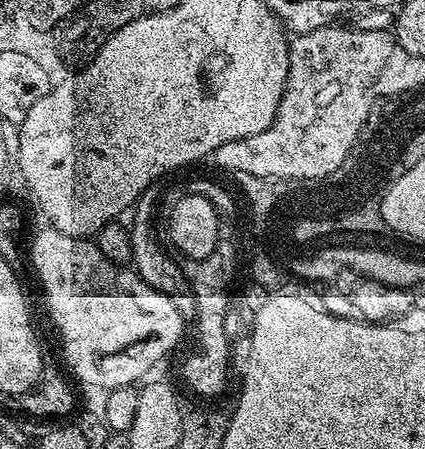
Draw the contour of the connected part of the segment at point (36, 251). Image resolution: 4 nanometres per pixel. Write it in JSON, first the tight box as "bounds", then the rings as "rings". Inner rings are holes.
{"bounds":[29,226,185,388],"rings":[[[48,226],[42,228],[29,248],[29,256],[41,279],[53,324],[61,331],[61,348],[69,363],[68,371],[74,377],[77,375],[82,385],[91,388],[136,385],[142,378],[148,377],[152,373],[149,371],[180,342],[185,320],[177,309],[178,301],[145,284],[135,274],[130,275],[129,288],[120,288],[119,278],[99,278],[99,258],[107,268],[114,268],[115,264],[97,246],[91,247],[85,260],[81,253],[82,241],[78,237],[68,236]],[[99,352],[115,352],[117,358],[125,360],[119,368],[115,368],[121,370],[115,372],[115,378],[105,374],[105,356],[99,374]]]}

